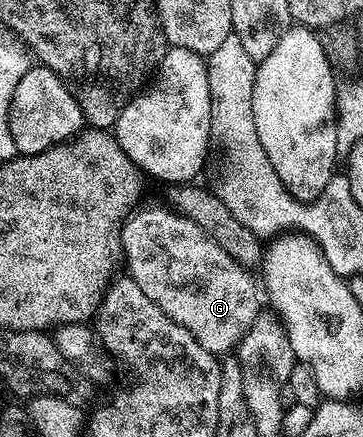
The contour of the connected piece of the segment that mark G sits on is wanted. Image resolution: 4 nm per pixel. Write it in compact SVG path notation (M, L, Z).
M152 205L149 209L137 208L121 225L120 244L123 260L128 260L127 276L132 277L134 283L142 287L142 292L158 303L158 307L162 307L162 311L166 311L174 323L186 327L186 331L190 331L190 335L194 335L194 339L198 339L206 351L217 355L231 354L254 323L255 317L262 312L261 286L257 278L255 281L249 270L230 259L230 255L226 255L226 251L222 251L222 247L218 247L218 243L214 243L214 239L210 239L202 227L198 227L198 223L175 208L167 208L163 209L160 205Z

